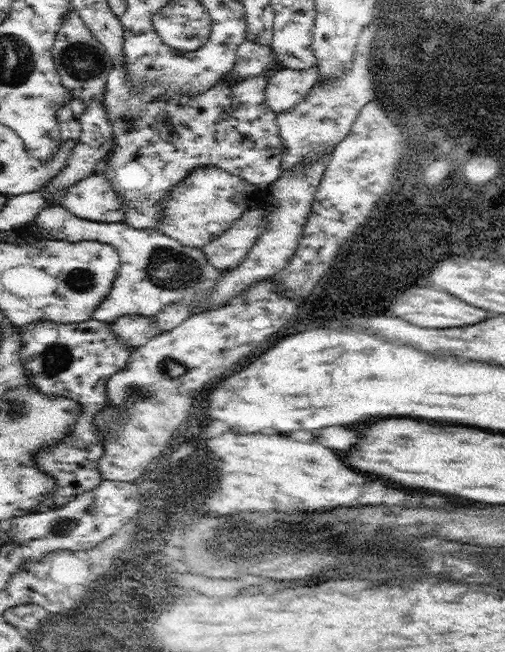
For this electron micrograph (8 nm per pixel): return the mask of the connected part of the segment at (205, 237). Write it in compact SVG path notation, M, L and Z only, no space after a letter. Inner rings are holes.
M197 168L175 188L169 190L169 196L161 200L161 220L157 230L181 246L201 250L209 242L217 240L231 224L235 224L251 206L259 204L263 192L239 176L231 176L221 168Z

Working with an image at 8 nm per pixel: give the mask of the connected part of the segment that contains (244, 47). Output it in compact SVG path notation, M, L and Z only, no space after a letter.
M245 40L237 48L237 60L233 64L233 78L231 82L247 80L249 76L259 76L275 70L275 58L271 54L271 48L265 44L257 44L251 40Z

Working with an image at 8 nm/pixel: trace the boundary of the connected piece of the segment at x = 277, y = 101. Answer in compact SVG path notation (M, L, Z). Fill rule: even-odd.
M317 64L307 70L279 70L275 76L267 80L263 100L267 108L271 108L277 116L299 102L307 96L307 92L315 86L317 82Z

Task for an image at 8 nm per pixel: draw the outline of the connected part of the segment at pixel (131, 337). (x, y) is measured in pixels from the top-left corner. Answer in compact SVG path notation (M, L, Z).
M121 316L119 320L113 320L109 324L119 342L133 346L133 350L149 344L155 336L163 334L155 326L155 318L151 320L147 316Z

